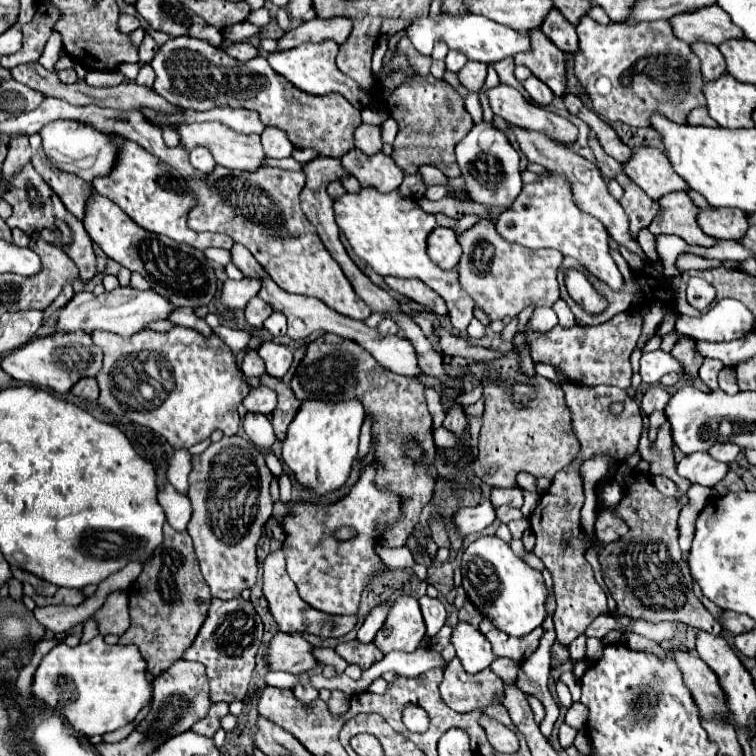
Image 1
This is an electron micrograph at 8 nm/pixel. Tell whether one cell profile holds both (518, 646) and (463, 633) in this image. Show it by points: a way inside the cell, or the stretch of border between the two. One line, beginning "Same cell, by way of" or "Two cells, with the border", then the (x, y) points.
Two cells, with the border (479, 628), (479, 630), (486, 636), (486, 639), (488, 639), (488, 641), (491, 643), (492, 651), (495, 655), (495, 658)

